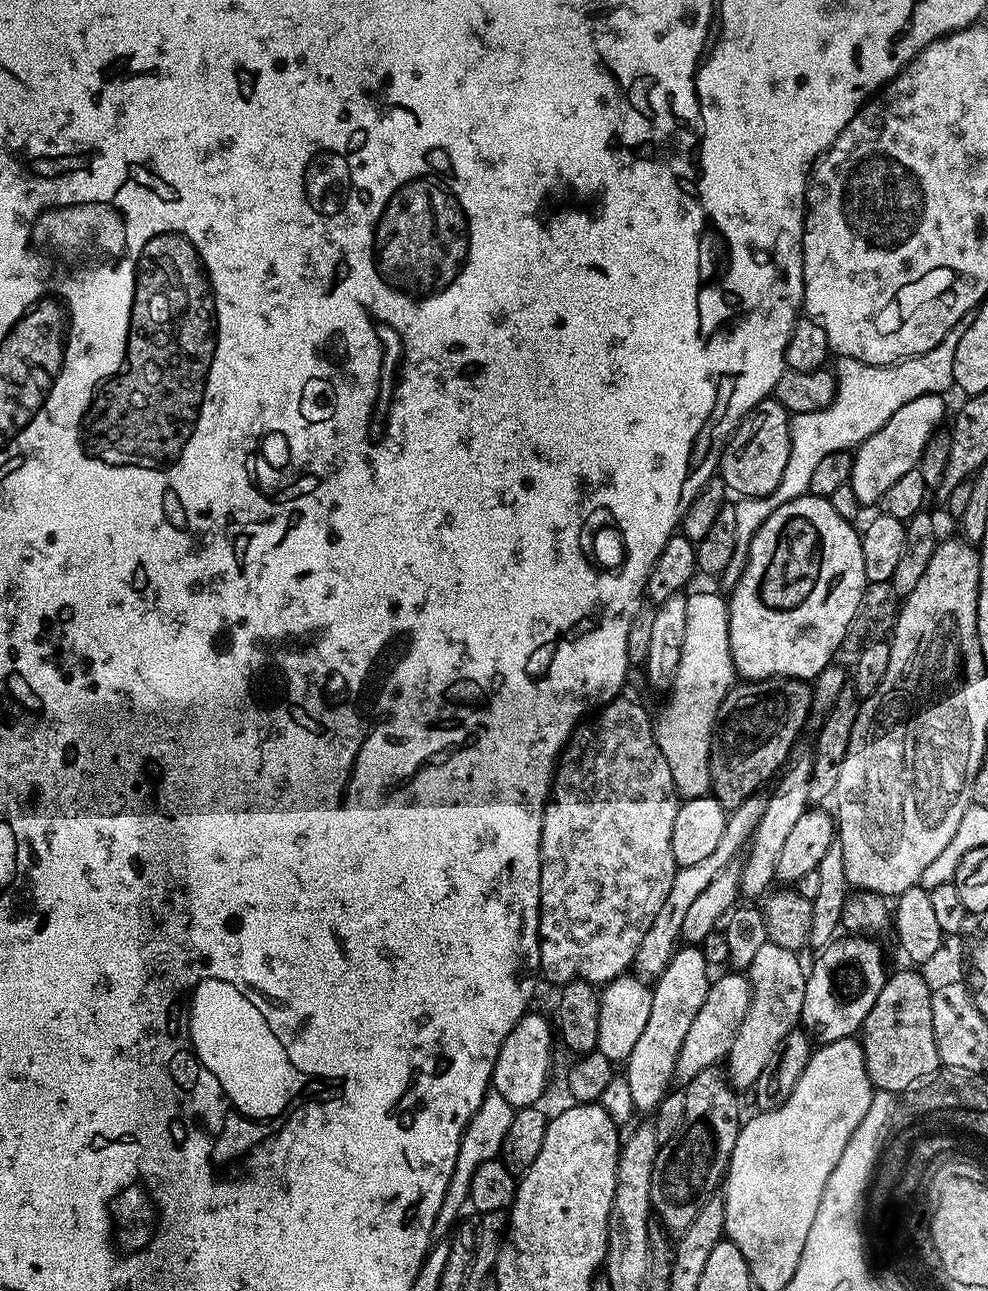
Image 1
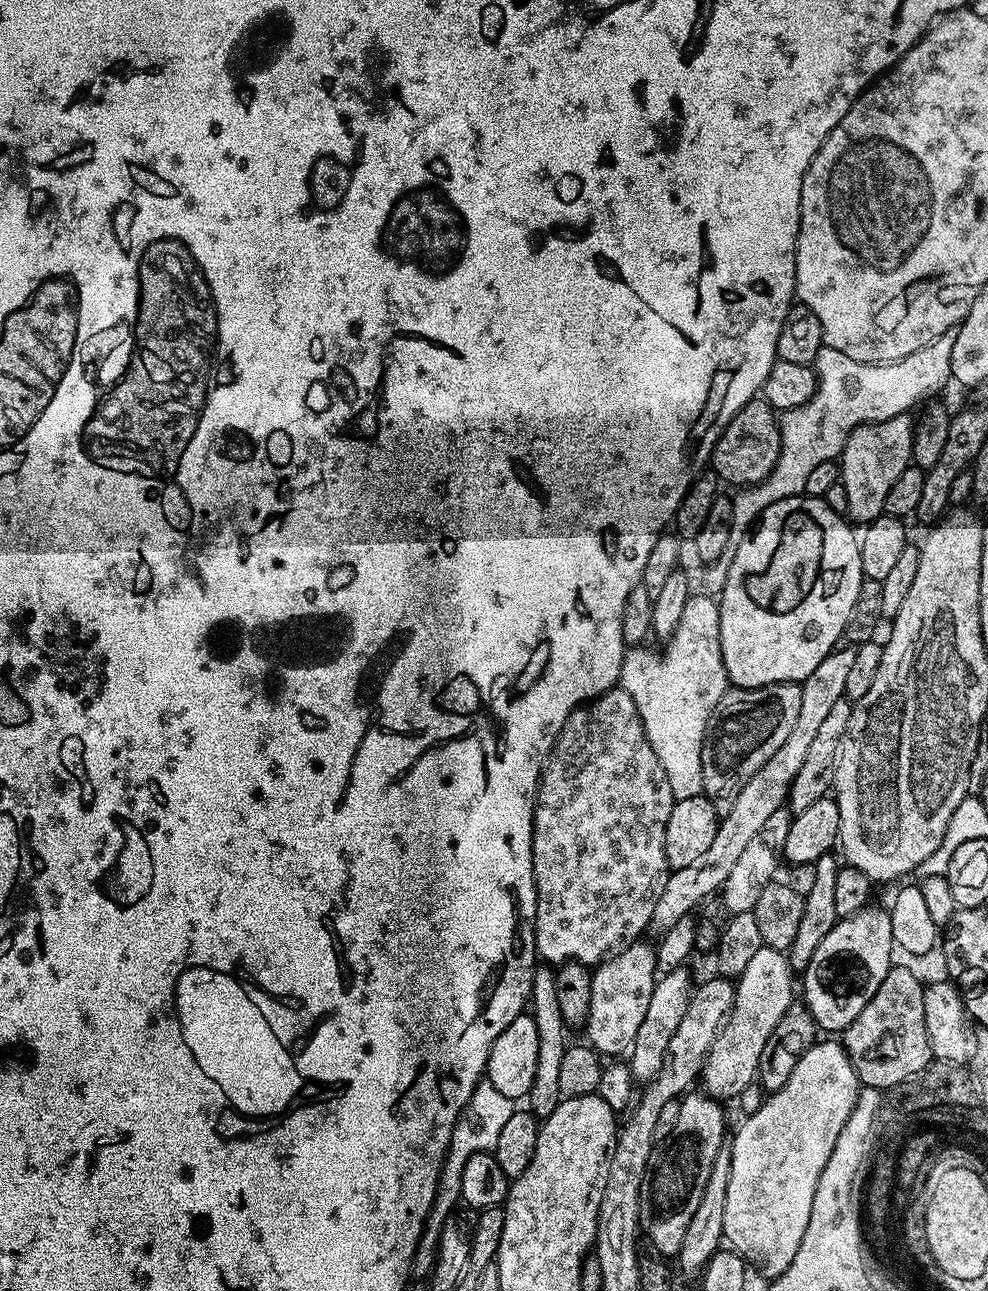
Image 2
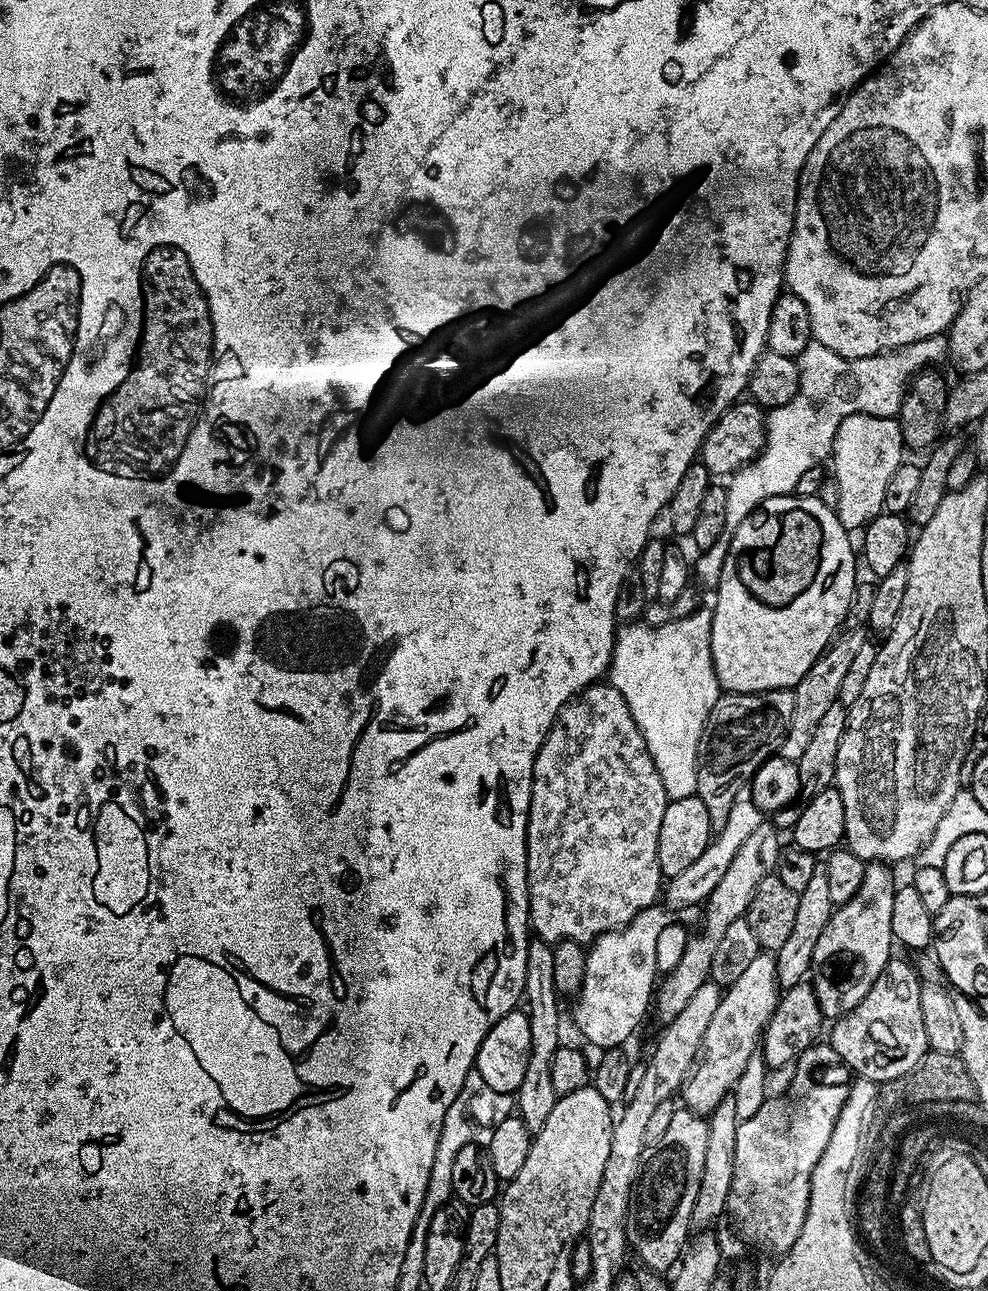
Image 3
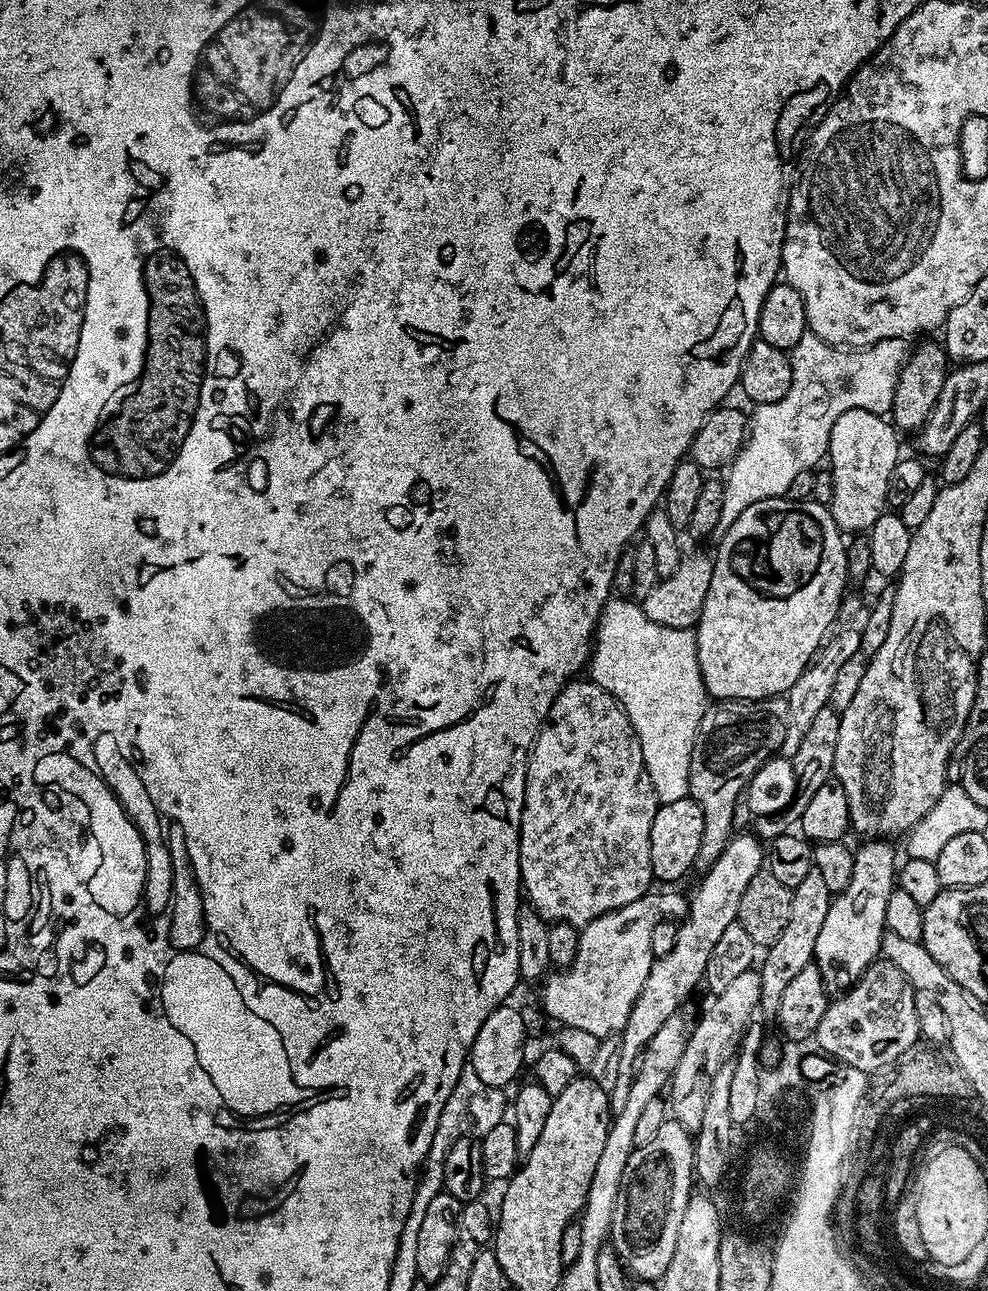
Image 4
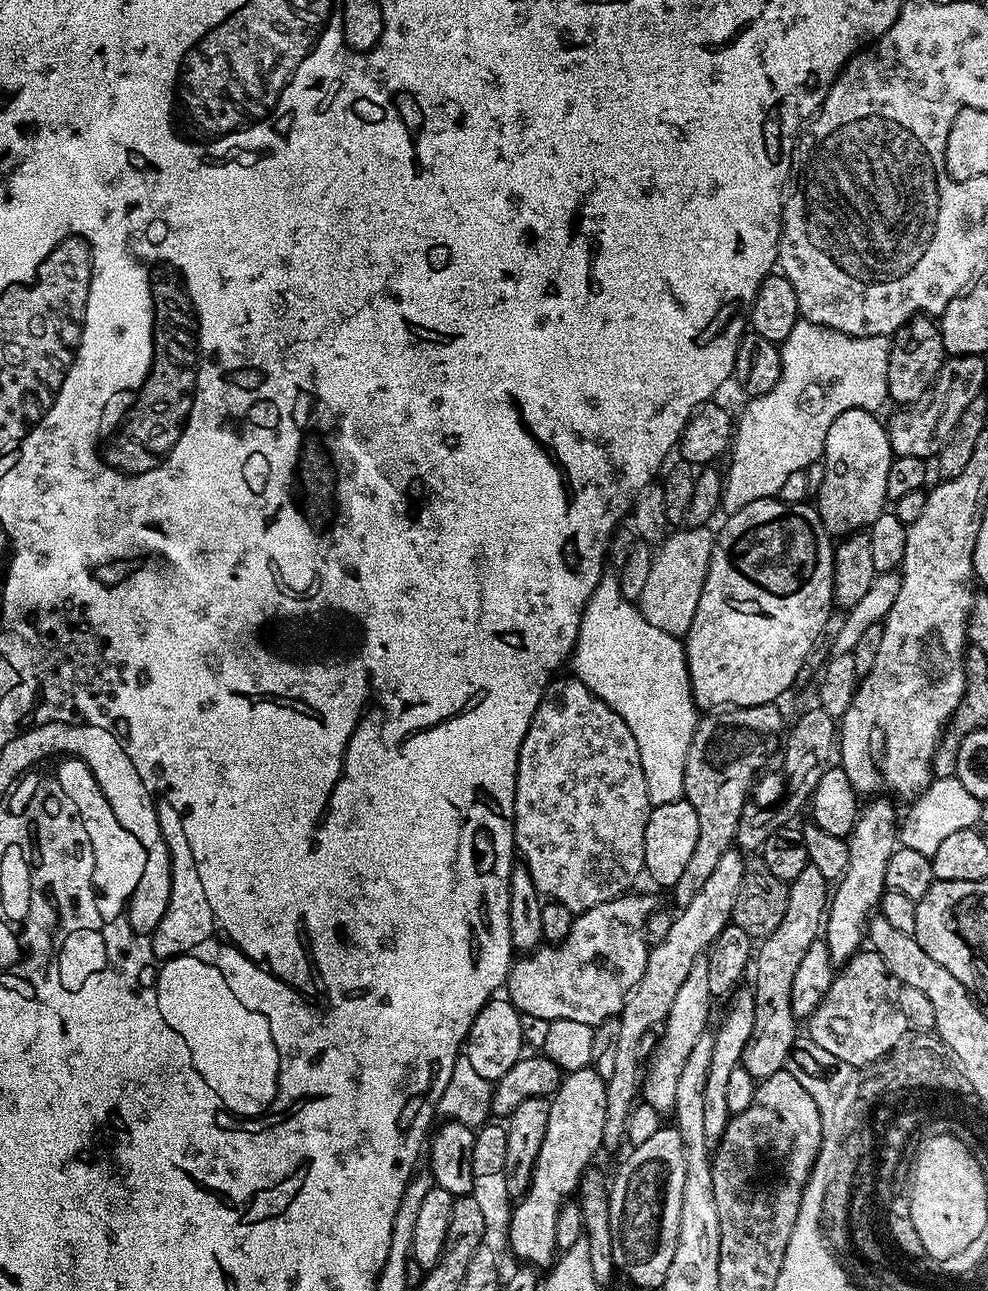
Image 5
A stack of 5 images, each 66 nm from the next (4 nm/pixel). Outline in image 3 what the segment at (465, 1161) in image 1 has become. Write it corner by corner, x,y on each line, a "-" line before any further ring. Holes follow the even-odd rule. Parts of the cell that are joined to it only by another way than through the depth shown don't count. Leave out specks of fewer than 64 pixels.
476,1071
467,1075
462,1090
459,1091
458,1097
454,1098
453,1105
443,1118
438,1149
435,1150
434,1164
431,1167
430,1182
427,1183
426,1198
423,1199
422,1210
419,1211
418,1220
411,1234
410,1245
407,1246
407,1260
416,1259
416,1256
425,1256
426,1234
429,1232
430,1221
434,1214
453,1197
454,1159
457,1158
459,1150
472,1143
487,1145
498,1123
513,1115
514,1109
515,1097
511,1093
491,1089

